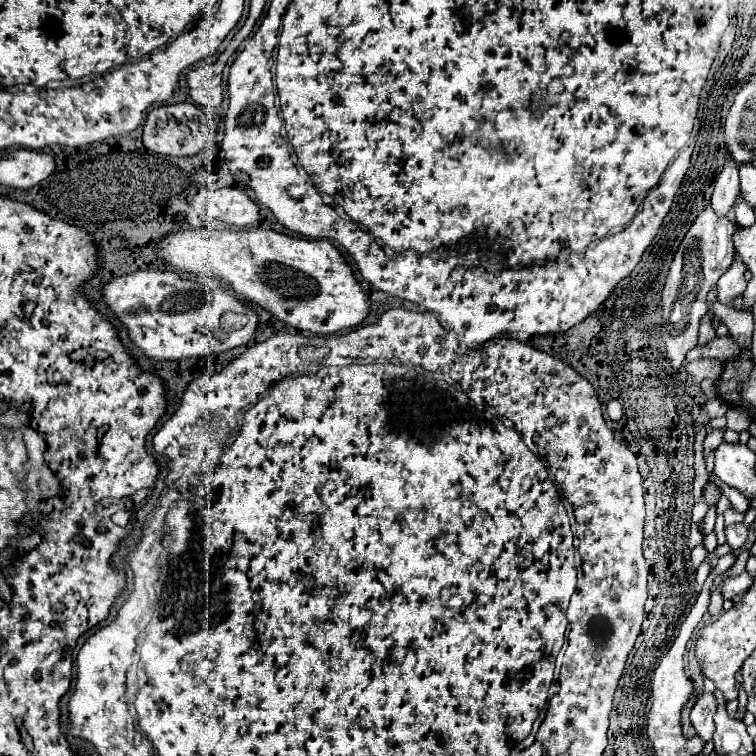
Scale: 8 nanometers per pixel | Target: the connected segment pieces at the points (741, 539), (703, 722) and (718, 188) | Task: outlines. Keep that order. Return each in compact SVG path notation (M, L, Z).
M732 524L732 526L726 526L726 538L728 538L728 544L732 546L732 550L738 550L744 546L746 538L748 538L748 526L746 524Z
M704 694L692 708L690 712L690 720L692 720L692 726L696 728L698 736L704 740L704 742L710 742L712 740L712 734L714 734L714 714L718 710L718 702L712 694Z
M728 156L726 166L714 186L712 194L712 208L718 216L728 216L740 196L740 180L738 180L738 164Z

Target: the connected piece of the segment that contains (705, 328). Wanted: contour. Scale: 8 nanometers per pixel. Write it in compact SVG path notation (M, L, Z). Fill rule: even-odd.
M706 314L704 320L702 320L702 326L700 326L700 338L698 338L698 342L700 342L700 344L706 344L706 342L712 340L714 336L716 336L716 332L714 332L714 328L712 328L710 314Z

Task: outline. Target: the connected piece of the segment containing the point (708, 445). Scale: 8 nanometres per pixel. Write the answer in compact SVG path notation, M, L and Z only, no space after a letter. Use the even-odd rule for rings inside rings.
M714 428L708 432L706 440L704 440L704 456L710 454L710 450L714 450L718 444L724 442L724 432L720 428Z

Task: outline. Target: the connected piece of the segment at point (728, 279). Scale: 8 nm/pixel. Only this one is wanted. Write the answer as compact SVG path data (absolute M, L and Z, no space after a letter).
M734 258L728 272L716 284L716 300L718 302L722 302L724 306L732 306L732 300L744 294L744 290L746 290L744 272L746 272L744 262L740 258Z

